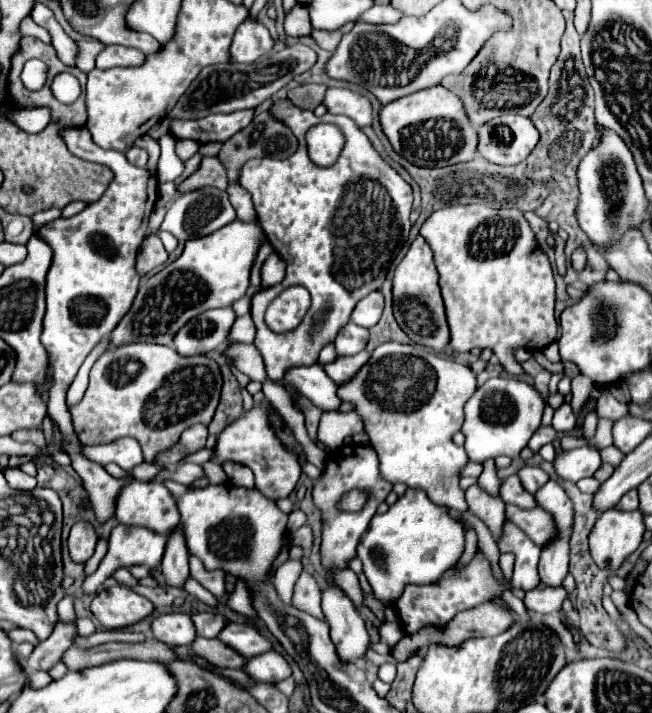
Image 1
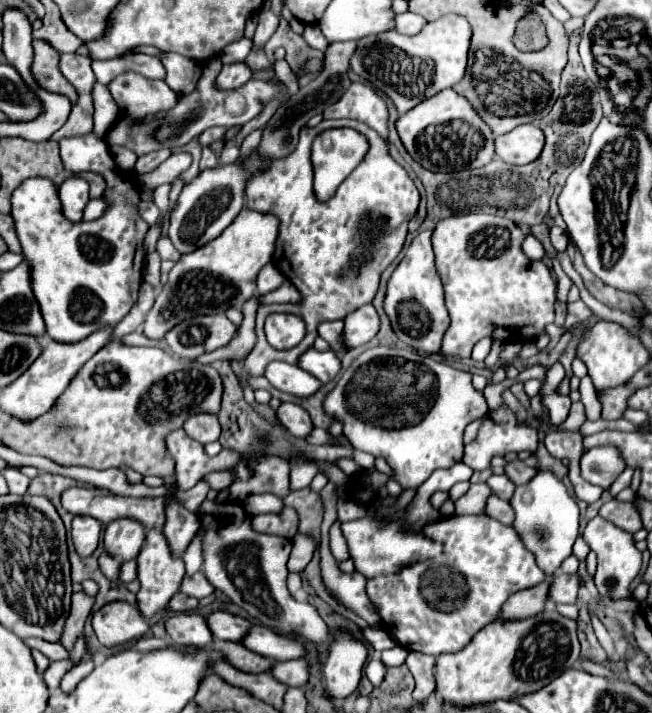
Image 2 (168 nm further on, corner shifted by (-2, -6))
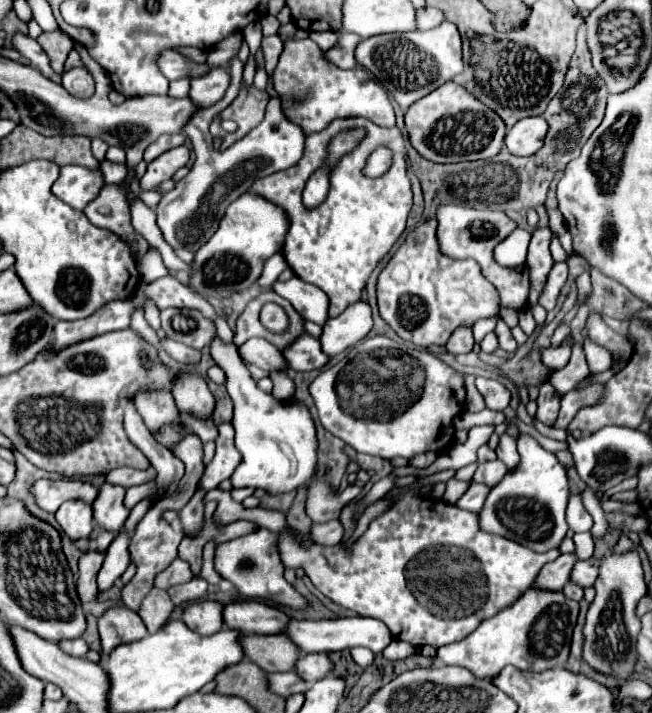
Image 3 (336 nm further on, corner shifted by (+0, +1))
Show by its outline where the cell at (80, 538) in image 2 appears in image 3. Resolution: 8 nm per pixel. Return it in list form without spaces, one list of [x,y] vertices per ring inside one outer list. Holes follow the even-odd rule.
[[[78,499],[62,503],[62,507],[56,511],[56,521],[60,523],[60,527],[66,531],[66,535],[72,541],[88,539],[94,529],[92,507]]]

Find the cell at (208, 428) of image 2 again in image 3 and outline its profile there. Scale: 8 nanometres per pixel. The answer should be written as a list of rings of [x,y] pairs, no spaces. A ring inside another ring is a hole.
[[[198,373],[178,375],[172,387],[172,395],[182,413],[188,413],[200,421],[210,419],[214,413],[214,395]]]

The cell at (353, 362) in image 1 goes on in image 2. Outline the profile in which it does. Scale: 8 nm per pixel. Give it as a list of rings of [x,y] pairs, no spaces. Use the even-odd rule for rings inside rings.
[[[310,348],[306,354],[300,356],[298,366],[304,372],[312,374],[314,378],[318,378],[322,384],[326,384],[326,382],[330,382],[338,374],[340,360],[338,360],[338,356],[332,350],[318,352],[316,348]]]

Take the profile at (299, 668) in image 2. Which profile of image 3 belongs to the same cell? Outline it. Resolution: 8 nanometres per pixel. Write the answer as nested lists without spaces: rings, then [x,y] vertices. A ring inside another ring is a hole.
[[[312,653],[312,655],[304,655],[296,661],[296,673],[308,681],[308,683],[314,683],[318,679],[322,679],[326,673],[330,673],[332,669],[332,663],[328,659],[326,653]]]

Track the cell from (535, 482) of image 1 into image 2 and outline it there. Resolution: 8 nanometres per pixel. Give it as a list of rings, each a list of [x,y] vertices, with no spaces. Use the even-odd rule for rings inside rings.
[[[512,460],[512,462],[506,464],[504,474],[506,474],[516,486],[520,486],[520,484],[526,484],[526,482],[536,474],[536,470],[530,468],[530,466],[526,466],[522,460]]]

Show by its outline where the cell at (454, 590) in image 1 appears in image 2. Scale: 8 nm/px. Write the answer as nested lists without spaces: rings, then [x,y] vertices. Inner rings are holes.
[[[448,516],[424,526],[422,534],[432,542],[440,542],[444,552],[436,558],[416,562],[406,566],[396,574],[382,574],[366,582],[366,594],[376,608],[376,614],[384,622],[384,628],[404,646],[408,652],[422,652],[430,656],[438,656],[444,652],[458,652],[462,650],[476,632],[484,626],[492,624],[502,610],[502,604],[508,600],[510,594],[536,586],[544,580],[544,572],[536,566],[534,554],[528,552],[520,540],[520,536],[510,528],[494,518],[488,516]],[[454,568],[464,576],[466,582],[438,582],[442,570],[448,570],[454,580]]]

